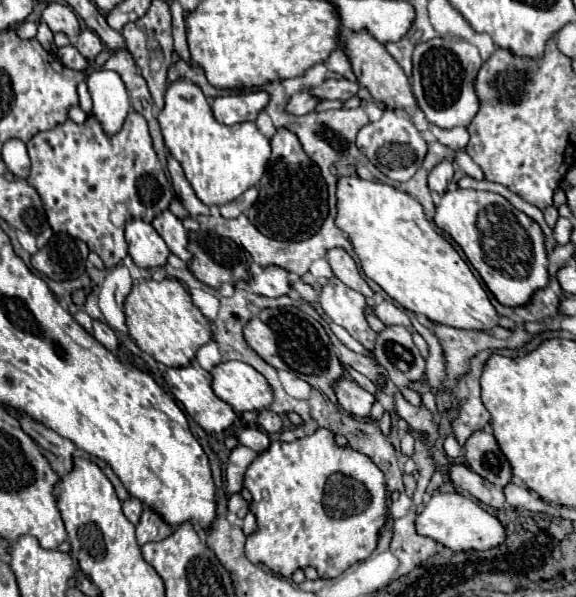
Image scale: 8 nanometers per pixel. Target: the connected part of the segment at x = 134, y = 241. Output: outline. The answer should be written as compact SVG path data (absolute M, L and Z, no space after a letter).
M134 219L126 223L126 241L128 253L138 267L160 267L166 265L170 249L164 239L152 227L152 223Z

